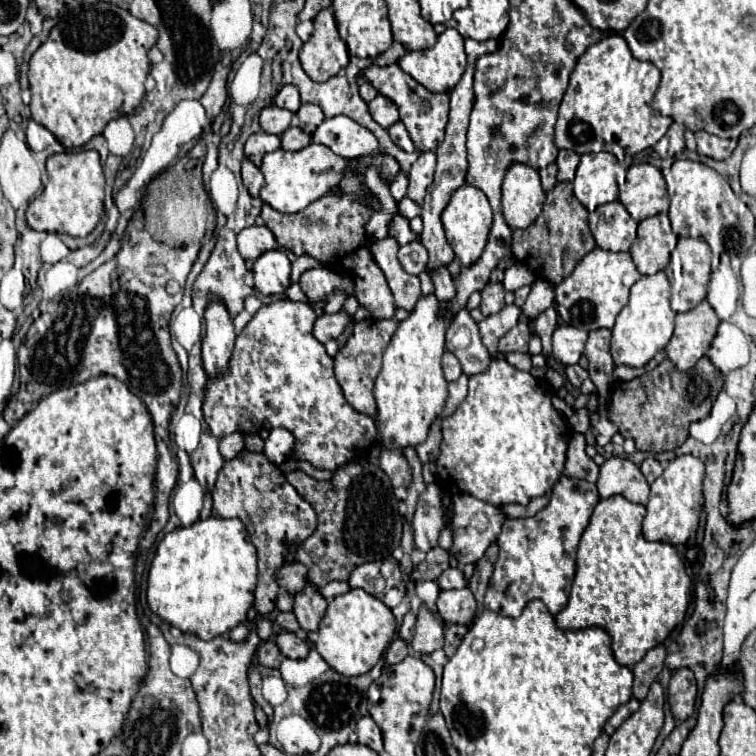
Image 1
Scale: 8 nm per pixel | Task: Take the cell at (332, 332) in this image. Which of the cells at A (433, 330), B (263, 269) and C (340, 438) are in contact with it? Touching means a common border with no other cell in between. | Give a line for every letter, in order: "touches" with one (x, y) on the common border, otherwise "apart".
A: apart
B: apart
C: touches (313, 333)

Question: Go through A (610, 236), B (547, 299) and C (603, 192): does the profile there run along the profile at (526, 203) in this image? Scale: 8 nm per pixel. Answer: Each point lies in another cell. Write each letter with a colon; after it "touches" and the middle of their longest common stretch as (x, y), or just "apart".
A: apart
B: apart
C: apart

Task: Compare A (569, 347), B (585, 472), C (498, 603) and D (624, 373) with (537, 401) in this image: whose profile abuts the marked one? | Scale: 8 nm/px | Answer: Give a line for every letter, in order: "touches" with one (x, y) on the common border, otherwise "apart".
A: apart
B: touches (566, 453)
C: touches (555, 482)
D: apart

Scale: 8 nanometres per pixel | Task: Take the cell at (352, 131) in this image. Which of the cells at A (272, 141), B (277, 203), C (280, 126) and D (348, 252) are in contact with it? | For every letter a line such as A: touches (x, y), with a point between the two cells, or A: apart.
A: apart
B: touches (332, 150)
C: apart
D: touches (366, 156)

